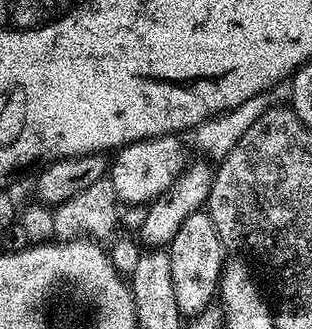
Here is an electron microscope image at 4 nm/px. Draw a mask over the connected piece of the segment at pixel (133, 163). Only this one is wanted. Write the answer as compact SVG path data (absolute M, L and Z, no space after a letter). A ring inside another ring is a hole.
M168 133L158 137L145 137L112 154L107 176L115 187L118 202L125 205L148 205L154 201L184 171L187 164L180 136Z

